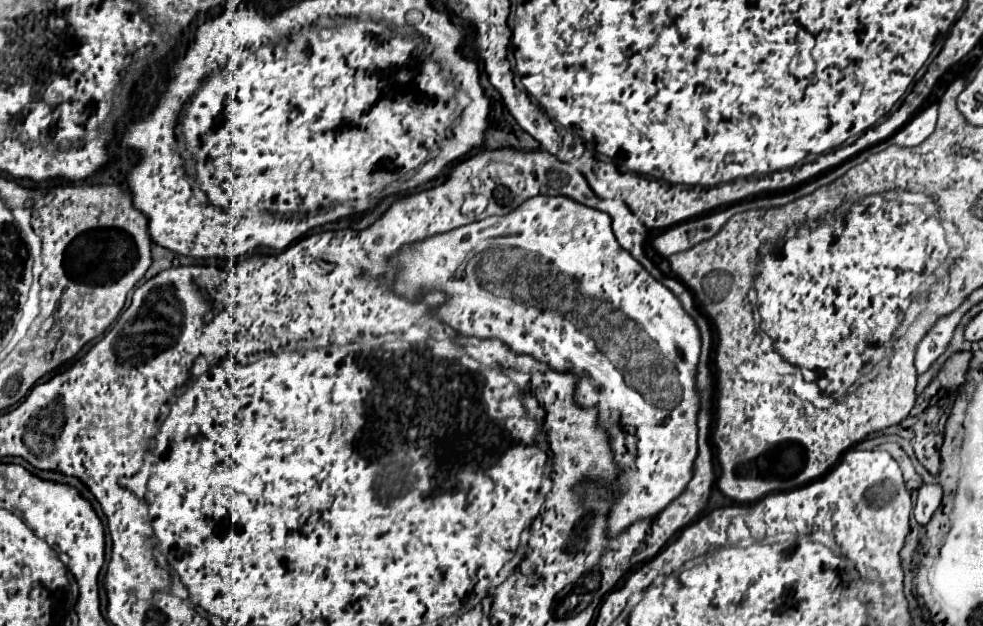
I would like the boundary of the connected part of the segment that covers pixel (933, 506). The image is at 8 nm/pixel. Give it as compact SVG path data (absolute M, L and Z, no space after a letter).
M922 485L918 491L918 501L914 507L914 517L920 525L926 525L942 501L942 487L940 485Z

